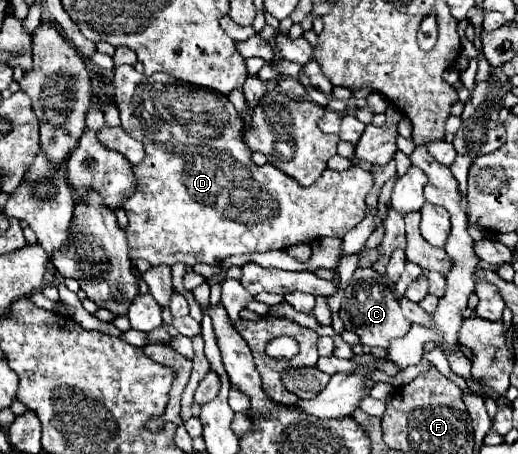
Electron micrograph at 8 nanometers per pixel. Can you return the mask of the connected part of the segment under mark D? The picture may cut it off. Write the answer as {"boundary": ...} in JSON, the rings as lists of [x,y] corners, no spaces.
{"boundary":[[[115,67],[115,77],[113,77],[113,101],[121,113],[121,125],[123,129],[141,141],[145,145],[145,159],[133,167],[135,171],[135,193],[133,197],[127,199],[123,205],[129,217],[129,227],[127,227],[127,243],[129,243],[129,255],[131,259],[145,259],[151,265],[175,265],[177,261],[185,265],[195,265],[195,263],[221,263],[225,257],[231,255],[241,255],[241,253],[257,253],[257,251],[269,251],[269,249],[287,249],[297,243],[313,243],[319,237],[343,237],[349,229],[353,229],[363,217],[365,217],[365,197],[373,187],[373,177],[371,173],[363,171],[361,167],[353,165],[347,171],[333,171],[325,169],[323,175],[313,183],[311,187],[301,187],[297,185],[291,177],[283,175],[273,167],[271,163],[257,167],[251,161],[251,149],[245,145],[241,131],[243,131],[243,121],[241,115],[235,111],[231,101],[225,95],[219,95],[217,91],[205,89],[205,87],[191,87],[189,83],[179,83],[179,79],[171,79],[171,75],[141,75],[135,71],[135,67]]]}

